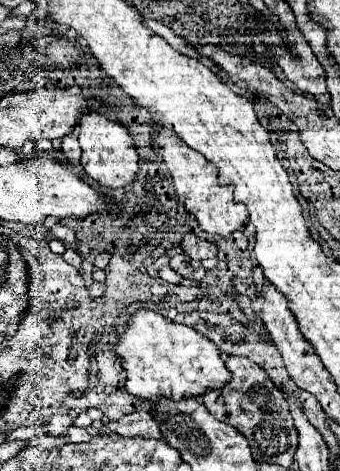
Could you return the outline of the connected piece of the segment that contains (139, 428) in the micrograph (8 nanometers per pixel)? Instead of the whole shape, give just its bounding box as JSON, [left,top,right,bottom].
[108,413,162,439]

